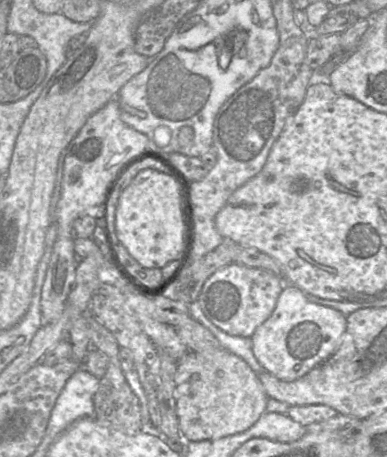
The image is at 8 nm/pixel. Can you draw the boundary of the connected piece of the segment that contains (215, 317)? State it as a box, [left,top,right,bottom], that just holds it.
[197,263,284,338]

